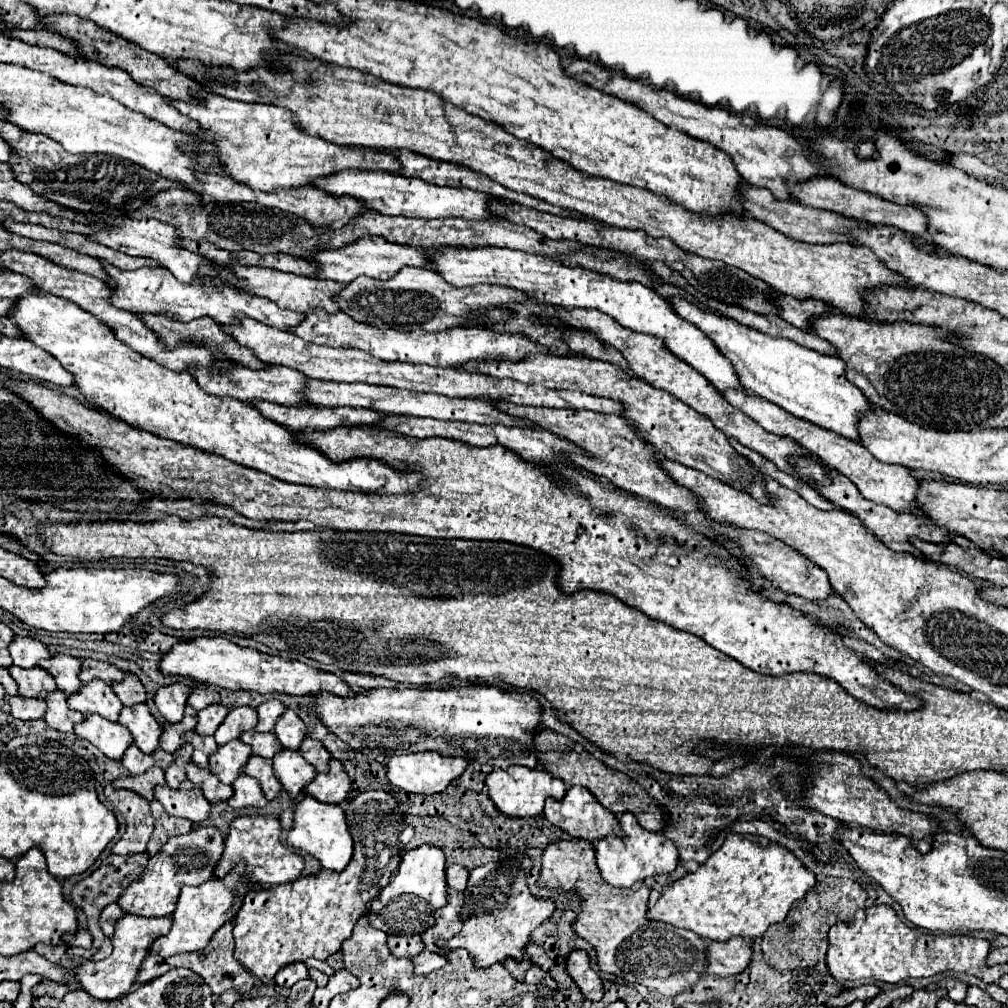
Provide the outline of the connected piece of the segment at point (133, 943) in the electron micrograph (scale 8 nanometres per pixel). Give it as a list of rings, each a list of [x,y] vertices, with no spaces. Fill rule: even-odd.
[[[126,915],[122,919],[116,921],[114,925],[114,937],[112,937],[112,945],[114,951],[110,957],[102,959],[102,961],[80,961],[76,967],[76,979],[80,981],[82,989],[88,991],[92,997],[96,999],[118,999],[122,995],[126,995],[130,991],[130,987],[134,985],[134,979],[138,975],[140,963],[142,959],[148,955],[148,947],[156,937],[162,937],[170,931],[172,927],[172,919],[170,917],[132,917]]]

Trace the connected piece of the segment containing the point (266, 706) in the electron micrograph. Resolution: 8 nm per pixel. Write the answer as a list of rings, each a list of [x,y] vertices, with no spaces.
[[[270,699],[270,701],[260,703],[256,707],[256,711],[258,711],[258,725],[254,727],[254,731],[270,731],[272,733],[274,723],[284,713],[284,709],[286,707],[280,701],[276,701],[276,699]]]

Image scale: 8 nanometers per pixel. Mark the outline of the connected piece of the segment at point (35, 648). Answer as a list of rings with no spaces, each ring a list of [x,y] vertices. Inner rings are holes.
[[[14,637],[8,649],[14,665],[18,667],[36,667],[40,659],[50,657],[50,651],[38,639],[32,637]]]

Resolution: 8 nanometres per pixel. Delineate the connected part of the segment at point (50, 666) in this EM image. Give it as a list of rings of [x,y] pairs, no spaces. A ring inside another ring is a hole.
[[[56,653],[48,661],[40,661],[38,667],[46,669],[56,679],[58,689],[62,689],[66,695],[72,695],[78,691],[78,687],[80,687],[80,679],[78,679],[80,659],[76,659],[72,655]]]

